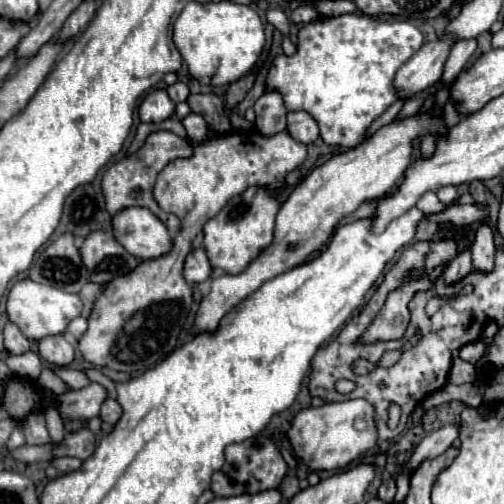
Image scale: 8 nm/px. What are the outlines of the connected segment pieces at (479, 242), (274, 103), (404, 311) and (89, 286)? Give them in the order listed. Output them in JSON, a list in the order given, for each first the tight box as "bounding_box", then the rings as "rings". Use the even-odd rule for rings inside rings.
[{"bounding_box":[472,223,494,271],"rings":[[[480,223],[472,239],[472,261],[476,271],[492,271],[494,267],[494,231],[488,223]]]},{"bounding_box":[254,91,286,137],"rings":[[[276,91],[264,93],[256,101],[254,111],[256,111],[256,129],[264,137],[272,137],[286,129],[286,107],[280,93]]]},{"bounding_box":[362,267,442,343],"rings":[[[442,267],[434,269],[432,273],[426,273],[422,277],[412,277],[410,281],[402,283],[396,291],[392,291],[386,299],[386,305],[382,307],[380,315],[374,319],[374,323],[366,329],[362,341],[374,343],[374,341],[388,341],[388,339],[400,339],[406,331],[406,325],[410,321],[408,303],[414,297],[416,291],[426,291],[434,287],[436,277],[442,273]]]},{"bounding_box":[78,283,102,317],"rings":[[[86,283],[86,285],[82,287],[82,291],[78,293],[78,297],[82,299],[82,305],[84,305],[84,309],[82,309],[82,315],[84,315],[84,317],[90,315],[92,303],[94,303],[94,299],[100,295],[100,291],[102,291],[102,287],[100,287],[98,283]]]}]

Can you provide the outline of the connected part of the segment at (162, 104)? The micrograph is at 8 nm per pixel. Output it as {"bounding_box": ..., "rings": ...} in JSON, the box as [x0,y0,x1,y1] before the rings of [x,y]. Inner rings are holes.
{"bounding_box":[138,89,174,123],"rings":[[[164,89],[150,91],[138,107],[140,121],[144,121],[144,123],[160,123],[160,121],[168,119],[172,113],[174,113],[174,103],[170,101],[170,97],[166,95]]]}

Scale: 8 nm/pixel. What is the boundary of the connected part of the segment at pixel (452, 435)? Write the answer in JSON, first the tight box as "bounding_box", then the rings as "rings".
{"bounding_box":[408,425,460,473],"rings":[[[444,425],[444,427],[440,427],[438,431],[432,431],[430,435],[426,435],[426,437],[414,447],[412,455],[408,457],[408,471],[412,473],[414,469],[420,467],[422,461],[434,459],[434,457],[442,455],[442,453],[452,445],[452,441],[458,437],[458,431],[460,431],[458,425]]]}

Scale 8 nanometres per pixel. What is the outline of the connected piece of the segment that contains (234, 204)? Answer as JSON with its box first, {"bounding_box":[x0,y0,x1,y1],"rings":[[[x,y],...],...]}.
{"bounding_box":[202,187,278,275],"rings":[[[248,187],[242,195],[232,197],[216,217],[208,219],[202,231],[204,251],[208,253],[208,261],[212,261],[212,269],[222,269],[228,275],[242,273],[248,263],[272,243],[278,207],[278,195],[272,195],[262,187]]]}

